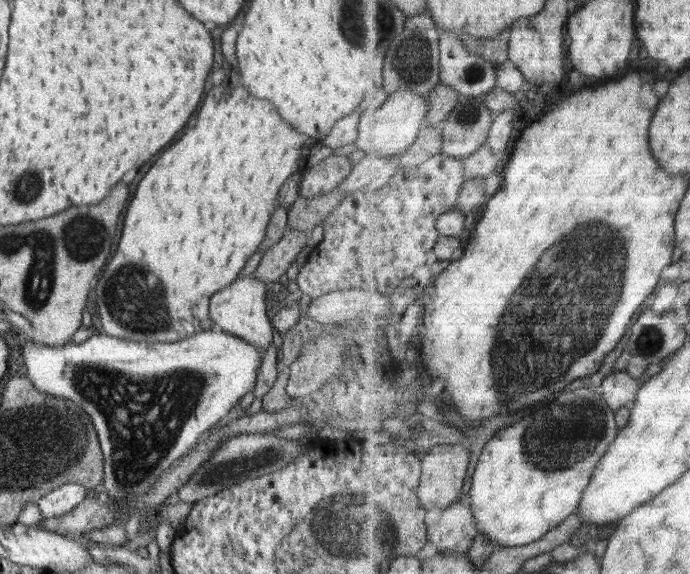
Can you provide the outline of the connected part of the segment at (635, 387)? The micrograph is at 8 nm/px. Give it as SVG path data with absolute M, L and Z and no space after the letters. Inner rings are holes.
M626 370L613 372L604 380L602 386L602 392L616 410L630 404L634 405L643 388L642 382Z

